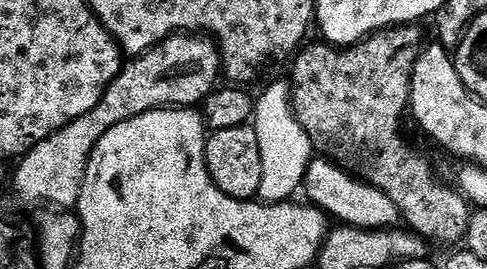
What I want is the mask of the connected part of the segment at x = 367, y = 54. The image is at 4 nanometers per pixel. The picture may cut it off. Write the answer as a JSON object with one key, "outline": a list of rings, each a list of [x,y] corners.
{"outline":[[[406,24],[379,30],[348,48],[306,45],[291,62],[293,114],[307,132],[314,151],[357,181],[379,188],[395,204],[400,221],[408,229],[426,243],[456,247],[465,240],[470,203],[460,190],[444,186],[433,175],[432,164],[416,154],[401,135],[401,121],[409,110],[413,65],[423,49],[417,29]]]}

